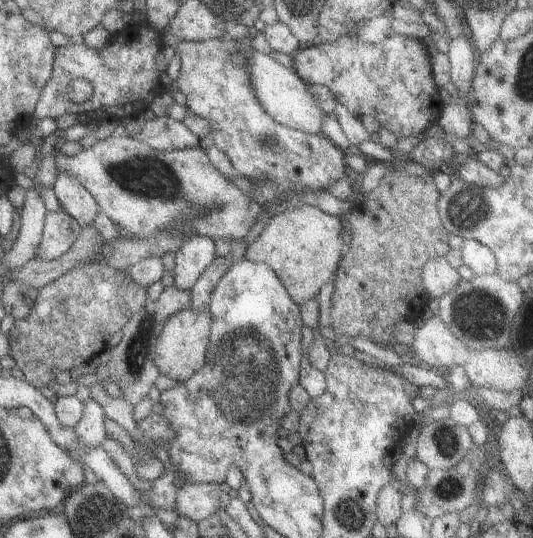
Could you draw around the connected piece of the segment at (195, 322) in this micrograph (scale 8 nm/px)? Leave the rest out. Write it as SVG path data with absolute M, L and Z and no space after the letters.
M181 310L170 316L164 323L162 332L157 338L154 364L161 375L177 380L178 383L188 380L198 372L207 361L210 326L212 317L209 310Z

